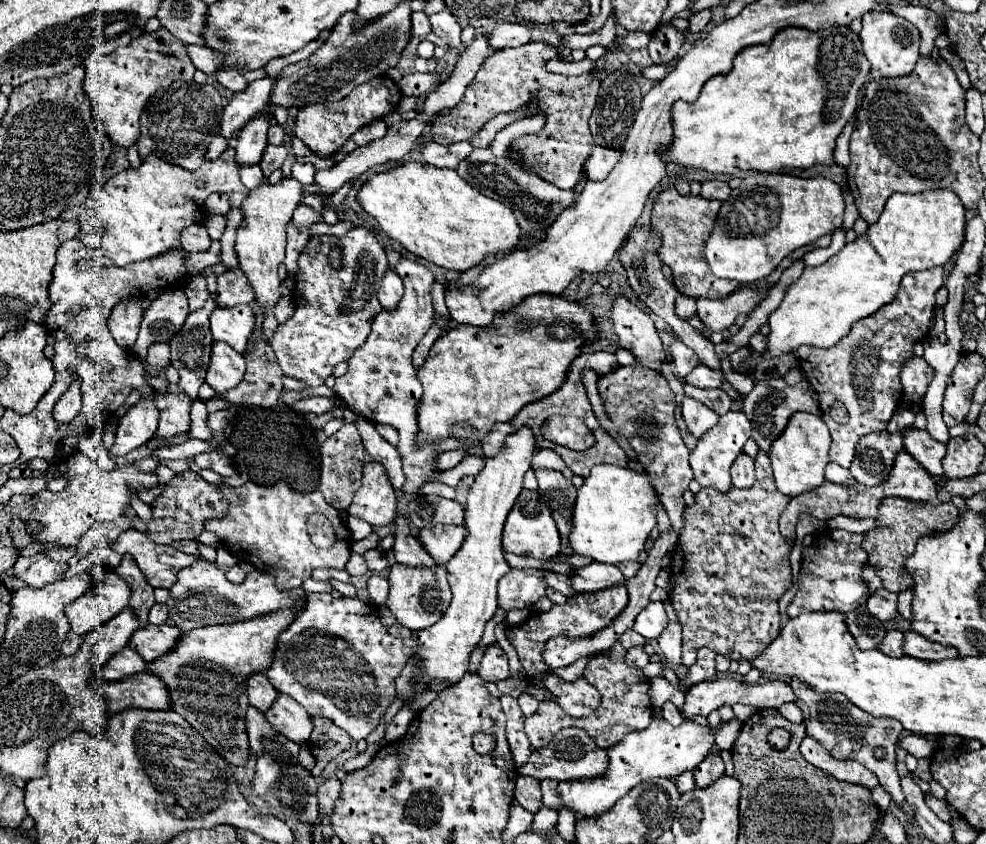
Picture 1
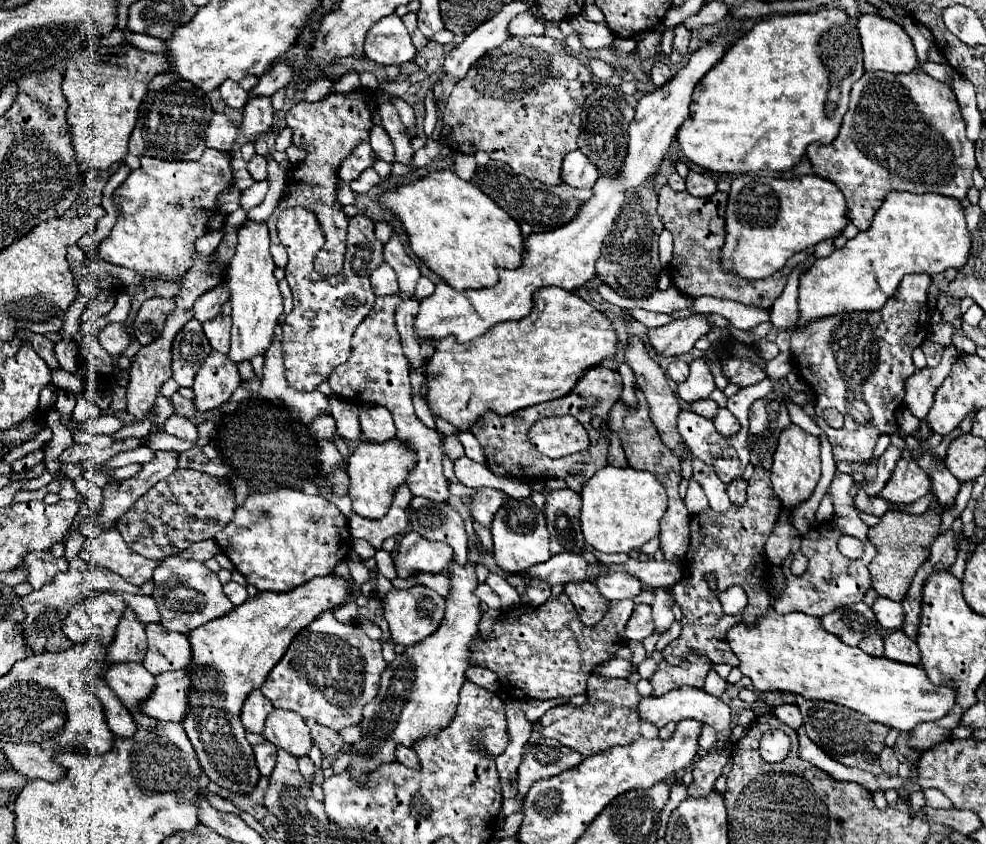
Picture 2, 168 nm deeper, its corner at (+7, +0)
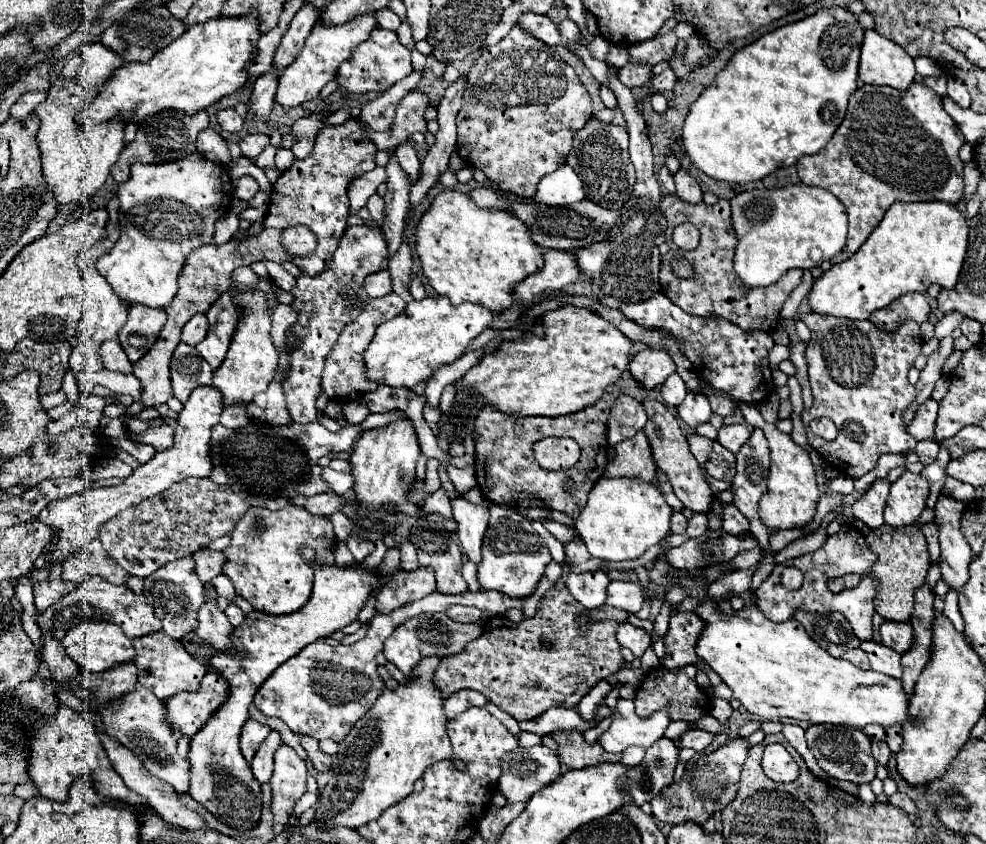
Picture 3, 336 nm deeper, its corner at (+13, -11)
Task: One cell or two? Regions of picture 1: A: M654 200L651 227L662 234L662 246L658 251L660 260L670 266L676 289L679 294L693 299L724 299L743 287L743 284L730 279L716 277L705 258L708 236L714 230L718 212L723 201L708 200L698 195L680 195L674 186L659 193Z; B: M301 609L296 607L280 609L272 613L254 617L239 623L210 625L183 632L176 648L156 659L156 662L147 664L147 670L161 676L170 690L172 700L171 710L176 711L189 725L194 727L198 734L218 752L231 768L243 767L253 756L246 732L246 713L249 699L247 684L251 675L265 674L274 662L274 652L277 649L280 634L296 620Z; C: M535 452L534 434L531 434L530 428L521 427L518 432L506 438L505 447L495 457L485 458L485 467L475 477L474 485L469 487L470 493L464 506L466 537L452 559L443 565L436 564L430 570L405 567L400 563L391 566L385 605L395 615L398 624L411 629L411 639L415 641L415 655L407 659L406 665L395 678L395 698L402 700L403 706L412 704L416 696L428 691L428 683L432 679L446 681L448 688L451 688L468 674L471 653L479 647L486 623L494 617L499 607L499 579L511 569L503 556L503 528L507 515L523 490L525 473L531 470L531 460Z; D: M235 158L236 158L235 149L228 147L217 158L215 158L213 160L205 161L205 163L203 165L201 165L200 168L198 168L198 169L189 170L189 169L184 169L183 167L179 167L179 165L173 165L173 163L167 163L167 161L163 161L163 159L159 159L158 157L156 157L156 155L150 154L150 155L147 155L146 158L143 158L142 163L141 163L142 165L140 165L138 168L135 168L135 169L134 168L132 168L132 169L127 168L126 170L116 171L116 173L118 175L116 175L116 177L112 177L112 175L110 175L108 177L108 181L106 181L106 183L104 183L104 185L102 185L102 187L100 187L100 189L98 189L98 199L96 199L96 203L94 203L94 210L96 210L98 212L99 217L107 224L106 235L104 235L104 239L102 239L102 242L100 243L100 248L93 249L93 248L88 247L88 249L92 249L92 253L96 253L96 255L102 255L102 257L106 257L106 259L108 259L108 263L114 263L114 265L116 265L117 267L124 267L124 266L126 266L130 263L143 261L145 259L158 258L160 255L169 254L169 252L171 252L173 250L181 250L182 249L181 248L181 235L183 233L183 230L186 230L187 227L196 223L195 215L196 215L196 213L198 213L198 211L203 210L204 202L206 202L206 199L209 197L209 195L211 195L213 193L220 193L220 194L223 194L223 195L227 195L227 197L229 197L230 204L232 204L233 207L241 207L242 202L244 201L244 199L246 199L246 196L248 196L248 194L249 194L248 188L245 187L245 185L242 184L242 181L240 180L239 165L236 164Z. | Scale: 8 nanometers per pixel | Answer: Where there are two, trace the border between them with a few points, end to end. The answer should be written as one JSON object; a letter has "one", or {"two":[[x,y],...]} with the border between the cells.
{"A":"one","B":"one","C":{"two":[[442,566],[445,568],[452,596],[448,608],[432,625],[412,631]]},"D":"one"}

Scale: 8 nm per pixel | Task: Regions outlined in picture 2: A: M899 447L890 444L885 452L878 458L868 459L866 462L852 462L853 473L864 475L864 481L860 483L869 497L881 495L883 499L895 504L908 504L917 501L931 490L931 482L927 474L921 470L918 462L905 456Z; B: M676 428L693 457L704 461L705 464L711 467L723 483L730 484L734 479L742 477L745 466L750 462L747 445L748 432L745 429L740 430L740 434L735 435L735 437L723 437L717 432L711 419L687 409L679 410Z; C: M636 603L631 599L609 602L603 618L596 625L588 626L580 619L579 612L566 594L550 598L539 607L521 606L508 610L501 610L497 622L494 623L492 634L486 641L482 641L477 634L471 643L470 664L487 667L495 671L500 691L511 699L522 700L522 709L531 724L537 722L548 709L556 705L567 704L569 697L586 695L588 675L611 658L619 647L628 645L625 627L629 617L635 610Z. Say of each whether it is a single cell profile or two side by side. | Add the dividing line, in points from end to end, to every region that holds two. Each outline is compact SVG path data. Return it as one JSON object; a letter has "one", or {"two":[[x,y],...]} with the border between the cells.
{"A":{"two":[[905,456],[897,460],[890,477],[882,486],[881,494]]},"B":"one","C":{"two":[[567,699],[564,697],[548,699],[526,697],[522,700]]}}

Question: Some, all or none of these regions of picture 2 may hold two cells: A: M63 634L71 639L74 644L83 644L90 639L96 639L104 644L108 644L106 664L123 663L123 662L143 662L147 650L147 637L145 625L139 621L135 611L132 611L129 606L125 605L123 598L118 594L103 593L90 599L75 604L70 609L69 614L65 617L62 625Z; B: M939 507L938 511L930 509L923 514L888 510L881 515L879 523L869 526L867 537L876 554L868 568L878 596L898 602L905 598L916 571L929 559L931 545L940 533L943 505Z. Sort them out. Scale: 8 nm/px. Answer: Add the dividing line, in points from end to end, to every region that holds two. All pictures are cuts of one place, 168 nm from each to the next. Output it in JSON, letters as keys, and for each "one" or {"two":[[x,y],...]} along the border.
{"A":{"two":[[125,605],[116,625],[114,636],[108,644]]},"B":"one"}

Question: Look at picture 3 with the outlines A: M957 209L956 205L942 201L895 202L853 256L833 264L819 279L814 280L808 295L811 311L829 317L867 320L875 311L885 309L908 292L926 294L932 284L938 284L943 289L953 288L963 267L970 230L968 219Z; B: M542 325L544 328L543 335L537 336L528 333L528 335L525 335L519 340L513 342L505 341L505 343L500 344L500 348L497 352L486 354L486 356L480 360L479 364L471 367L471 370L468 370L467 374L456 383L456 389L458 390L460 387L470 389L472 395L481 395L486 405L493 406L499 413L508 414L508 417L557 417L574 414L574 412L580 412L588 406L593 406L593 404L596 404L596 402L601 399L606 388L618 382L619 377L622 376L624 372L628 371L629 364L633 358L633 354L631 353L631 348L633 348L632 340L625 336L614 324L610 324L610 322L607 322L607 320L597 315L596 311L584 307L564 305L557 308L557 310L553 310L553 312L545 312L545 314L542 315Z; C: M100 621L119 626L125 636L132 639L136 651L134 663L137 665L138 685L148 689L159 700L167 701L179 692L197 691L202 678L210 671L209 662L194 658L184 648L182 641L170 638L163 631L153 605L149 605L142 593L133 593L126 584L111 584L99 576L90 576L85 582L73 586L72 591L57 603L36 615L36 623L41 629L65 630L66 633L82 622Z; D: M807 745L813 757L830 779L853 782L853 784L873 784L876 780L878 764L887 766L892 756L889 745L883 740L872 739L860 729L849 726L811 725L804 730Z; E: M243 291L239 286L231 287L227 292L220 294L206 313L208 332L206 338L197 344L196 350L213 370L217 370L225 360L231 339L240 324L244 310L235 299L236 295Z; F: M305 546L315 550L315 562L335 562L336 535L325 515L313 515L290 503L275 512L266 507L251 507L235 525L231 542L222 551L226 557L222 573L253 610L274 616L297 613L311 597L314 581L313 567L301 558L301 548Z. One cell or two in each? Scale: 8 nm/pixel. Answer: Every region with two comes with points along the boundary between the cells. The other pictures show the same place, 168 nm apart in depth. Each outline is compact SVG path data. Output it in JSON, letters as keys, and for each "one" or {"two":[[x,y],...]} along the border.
{"A":"one","B":"one","C":{"two":[[162,629],[147,633],[132,639]]},"D":{"two":[[872,739],[870,742],[870,752],[871,756],[878,763]]},"E":"one","F":"one"}

